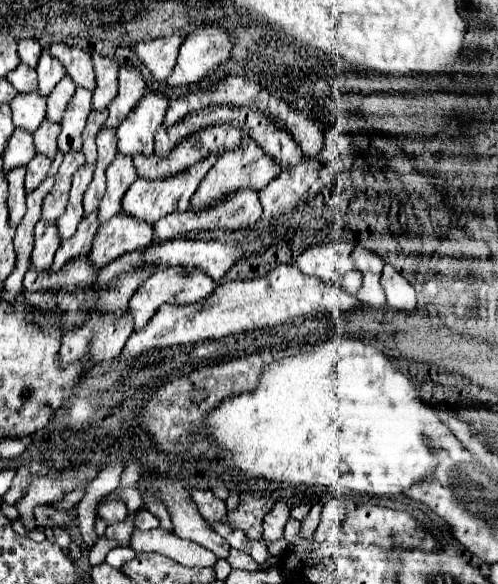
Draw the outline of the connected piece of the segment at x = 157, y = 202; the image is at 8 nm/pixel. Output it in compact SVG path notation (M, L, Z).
M212 155L210 159L206 159L206 163L198 163L198 167L190 167L186 175L174 175L176 179L162 179L162 183L150 183L150 179L136 179L122 199L122 213L142 219L146 223L156 223L160 217L166 217L176 211L186 211L190 203L190 195L196 191L198 183L204 179L206 171L214 163L216 163L216 157Z

